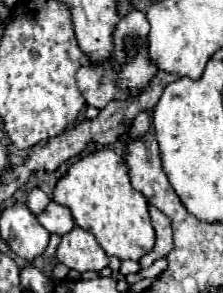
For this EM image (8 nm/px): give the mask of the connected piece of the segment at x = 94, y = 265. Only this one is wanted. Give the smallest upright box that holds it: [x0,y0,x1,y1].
[55,226,109,272]

